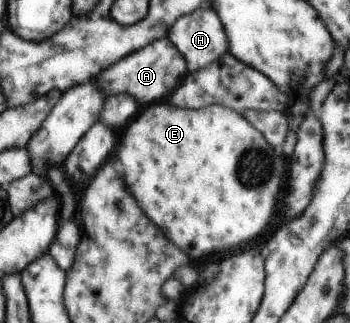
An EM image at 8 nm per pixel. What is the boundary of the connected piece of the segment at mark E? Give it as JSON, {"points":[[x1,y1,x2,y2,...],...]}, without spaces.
{"points":[[157,103,139,113,125,129,119,143,123,179,145,215,159,225,167,239,179,245,189,257,237,251,263,233,271,221,285,179,285,161,273,151,262,133,229,107,213,105,205,109,181,109]]}

